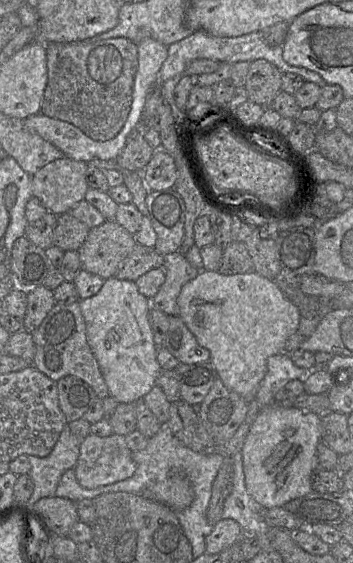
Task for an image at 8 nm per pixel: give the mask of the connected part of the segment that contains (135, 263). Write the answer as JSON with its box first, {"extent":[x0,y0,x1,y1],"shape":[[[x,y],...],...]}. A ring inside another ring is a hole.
{"extent":[115,244,164,282],"shape":[[[136,244],[115,277],[136,282],[148,271],[163,267],[163,259],[164,255],[158,253],[154,248]]]}

